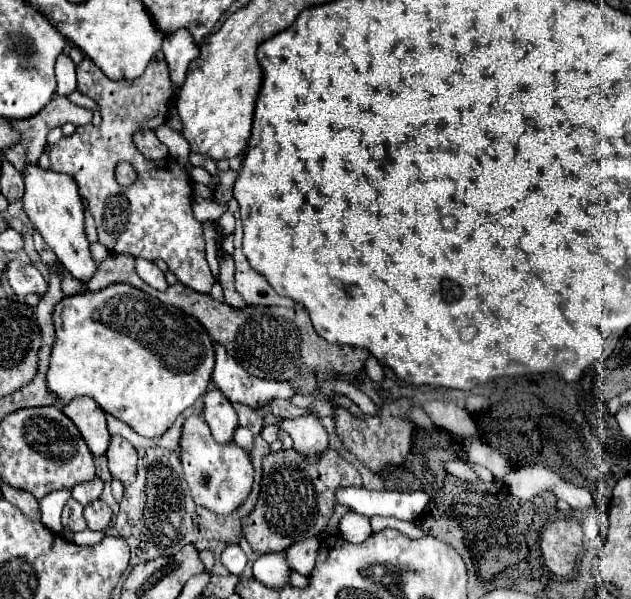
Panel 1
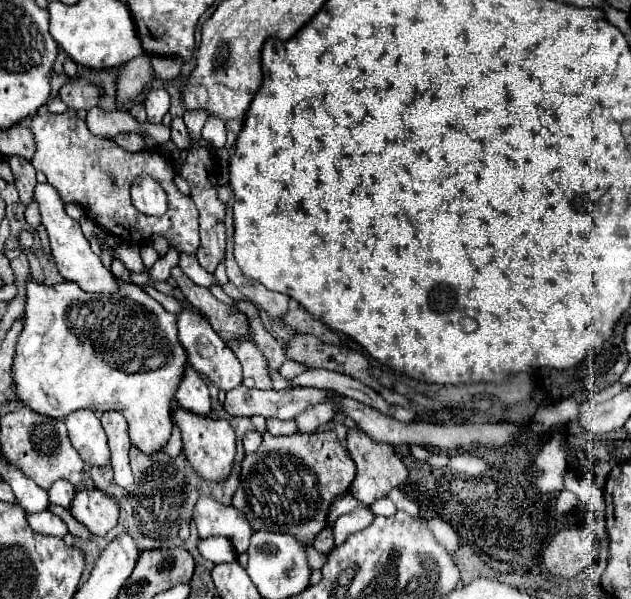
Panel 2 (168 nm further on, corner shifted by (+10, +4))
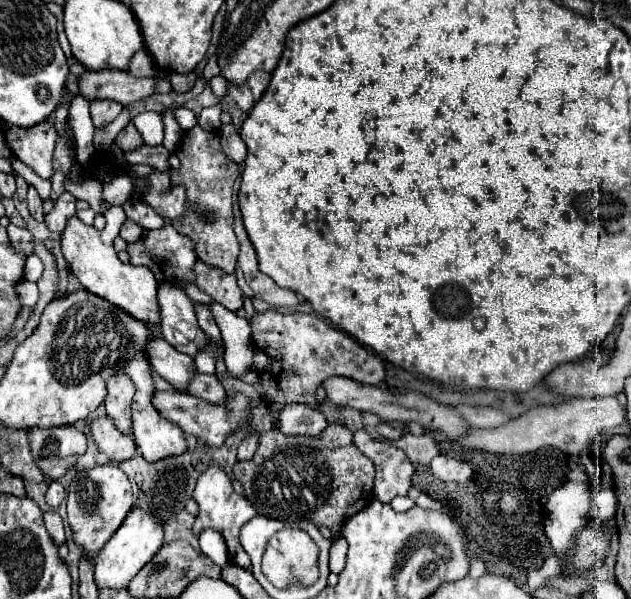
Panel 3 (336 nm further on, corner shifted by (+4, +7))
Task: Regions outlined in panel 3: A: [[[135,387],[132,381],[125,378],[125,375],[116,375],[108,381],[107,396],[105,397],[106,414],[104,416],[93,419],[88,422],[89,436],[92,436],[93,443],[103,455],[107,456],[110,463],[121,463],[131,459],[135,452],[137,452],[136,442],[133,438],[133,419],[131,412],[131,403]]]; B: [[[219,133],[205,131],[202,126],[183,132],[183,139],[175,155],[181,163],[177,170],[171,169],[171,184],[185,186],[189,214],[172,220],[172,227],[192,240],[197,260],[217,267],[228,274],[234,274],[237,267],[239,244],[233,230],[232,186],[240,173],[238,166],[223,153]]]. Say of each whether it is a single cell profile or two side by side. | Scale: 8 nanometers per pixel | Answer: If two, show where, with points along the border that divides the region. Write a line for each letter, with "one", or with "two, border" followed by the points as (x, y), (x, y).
A: two, border (107, 413), (107, 416), (122, 433), (132, 434)
B: one

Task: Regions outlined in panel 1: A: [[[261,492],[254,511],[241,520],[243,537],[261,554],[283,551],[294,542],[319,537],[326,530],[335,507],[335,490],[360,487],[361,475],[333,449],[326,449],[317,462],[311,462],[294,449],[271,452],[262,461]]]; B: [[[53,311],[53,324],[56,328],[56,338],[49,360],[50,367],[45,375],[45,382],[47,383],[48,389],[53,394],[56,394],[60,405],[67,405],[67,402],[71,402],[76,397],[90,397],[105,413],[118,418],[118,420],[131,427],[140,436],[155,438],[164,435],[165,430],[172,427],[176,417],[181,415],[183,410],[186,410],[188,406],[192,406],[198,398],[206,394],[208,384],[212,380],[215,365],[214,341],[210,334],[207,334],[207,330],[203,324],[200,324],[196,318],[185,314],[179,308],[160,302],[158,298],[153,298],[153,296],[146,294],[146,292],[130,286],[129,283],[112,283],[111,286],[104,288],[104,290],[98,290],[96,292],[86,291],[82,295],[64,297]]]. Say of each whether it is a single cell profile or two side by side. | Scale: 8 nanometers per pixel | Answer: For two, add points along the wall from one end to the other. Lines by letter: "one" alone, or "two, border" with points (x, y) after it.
A: one
B: one

